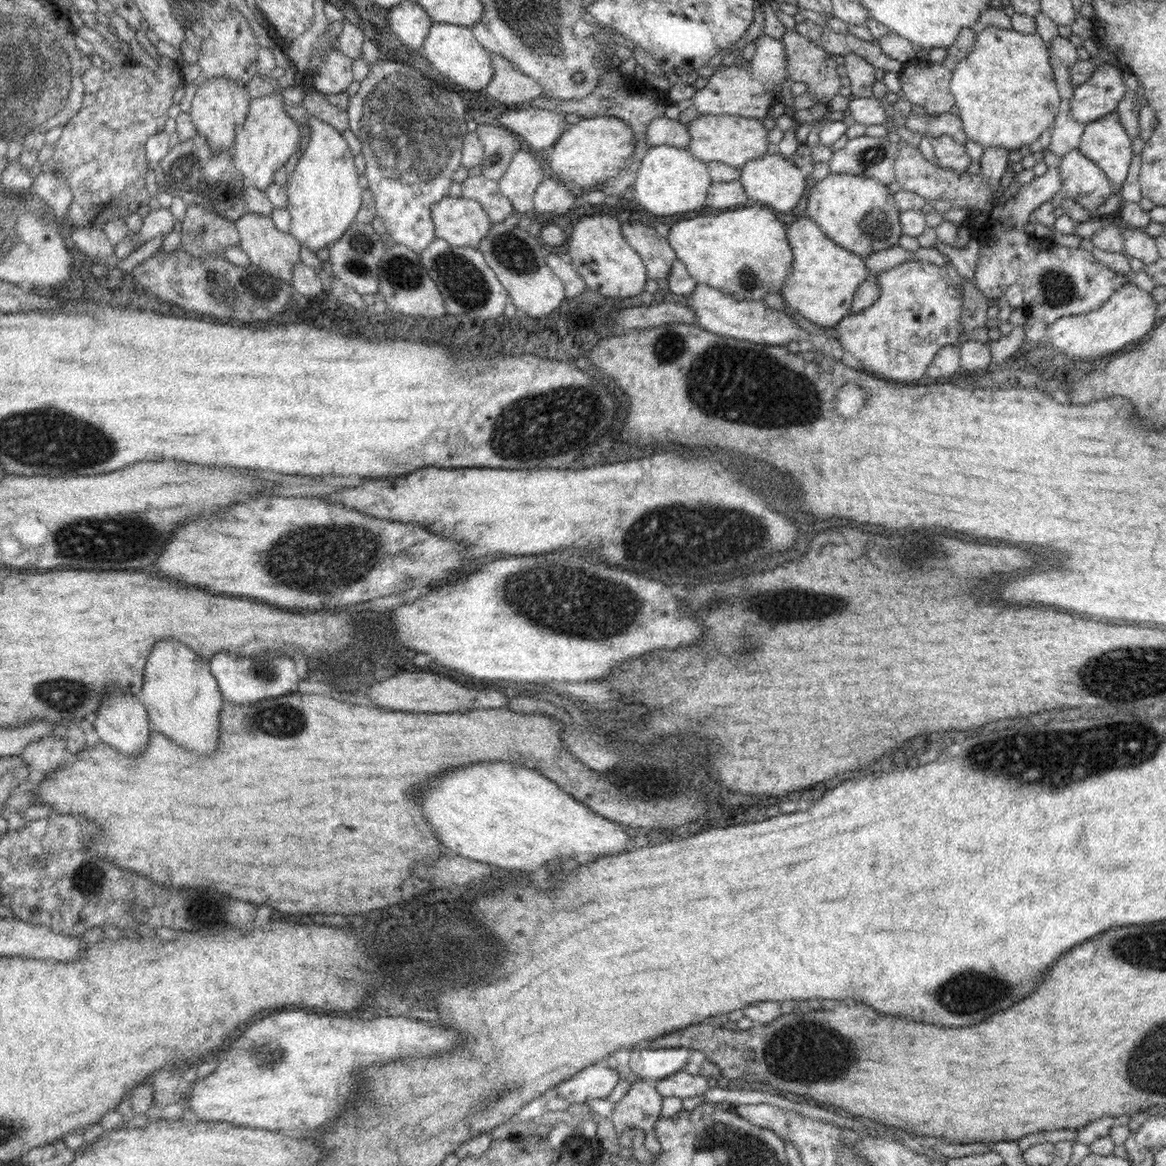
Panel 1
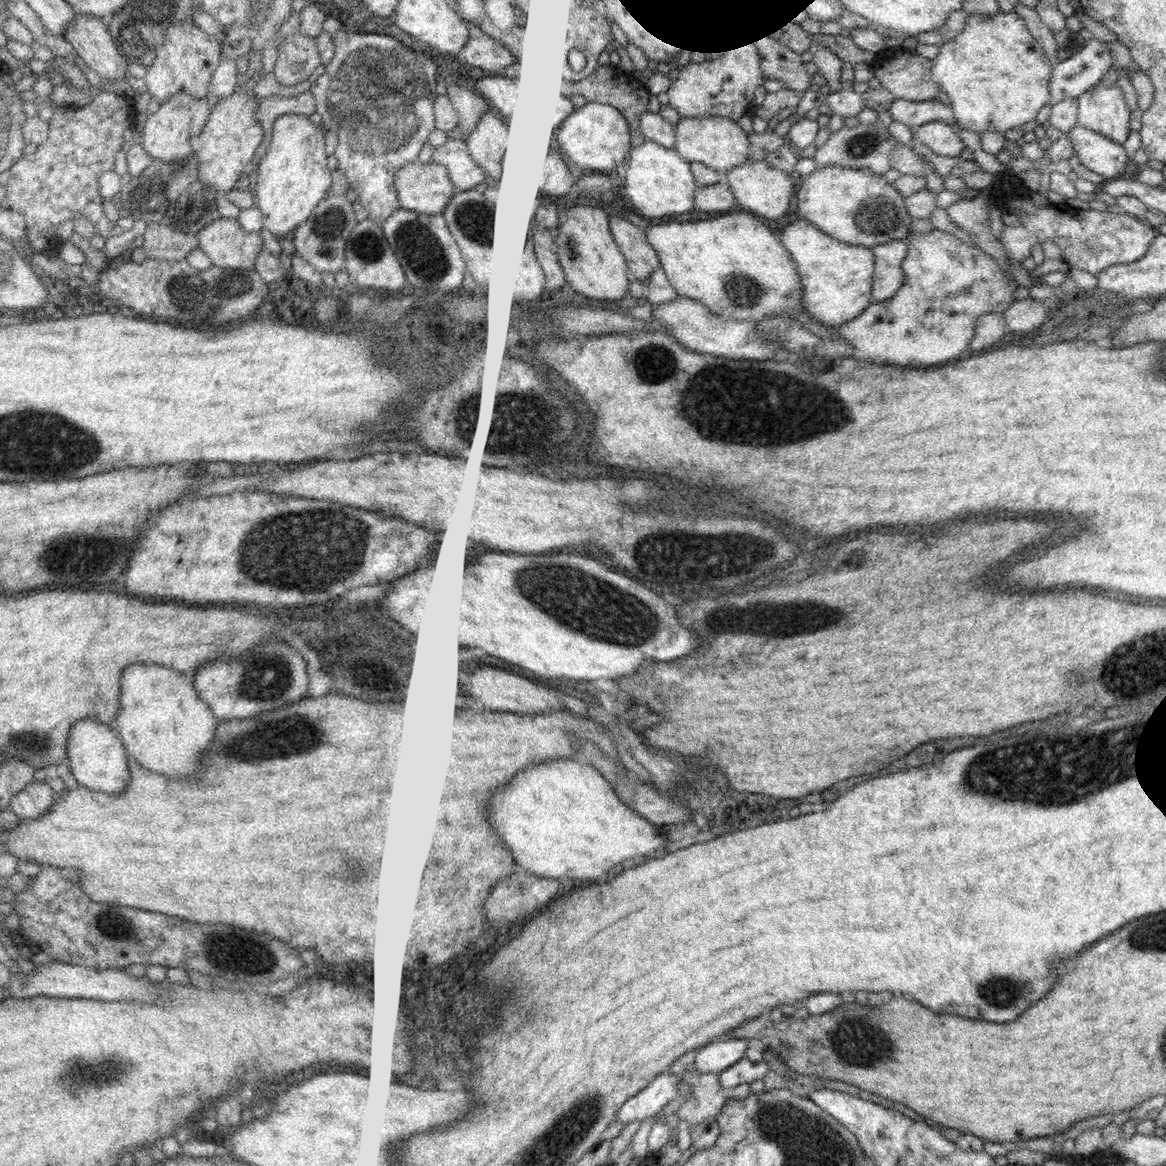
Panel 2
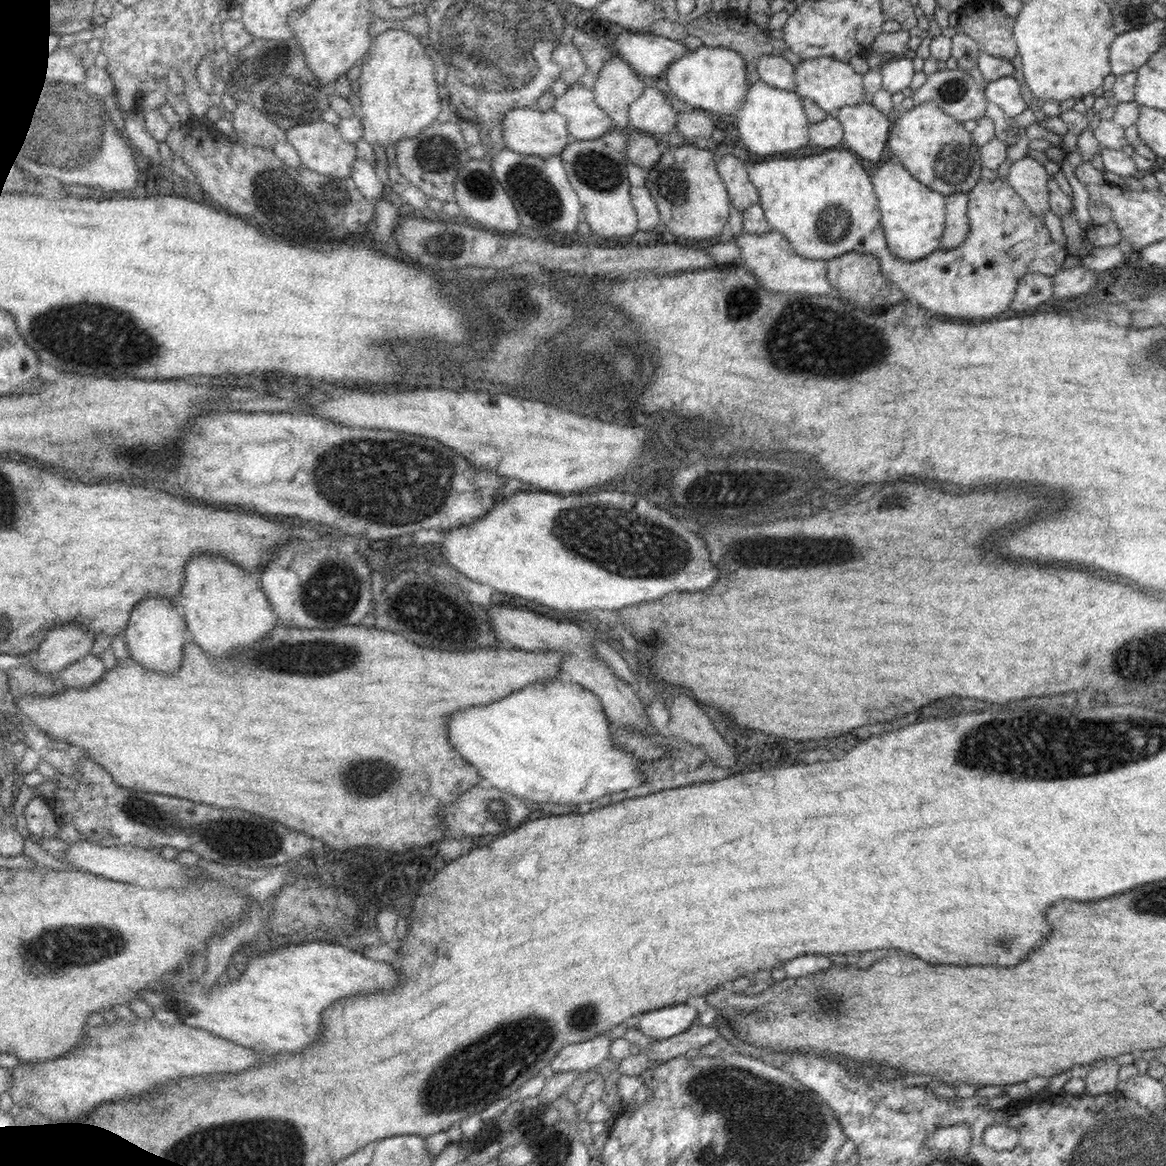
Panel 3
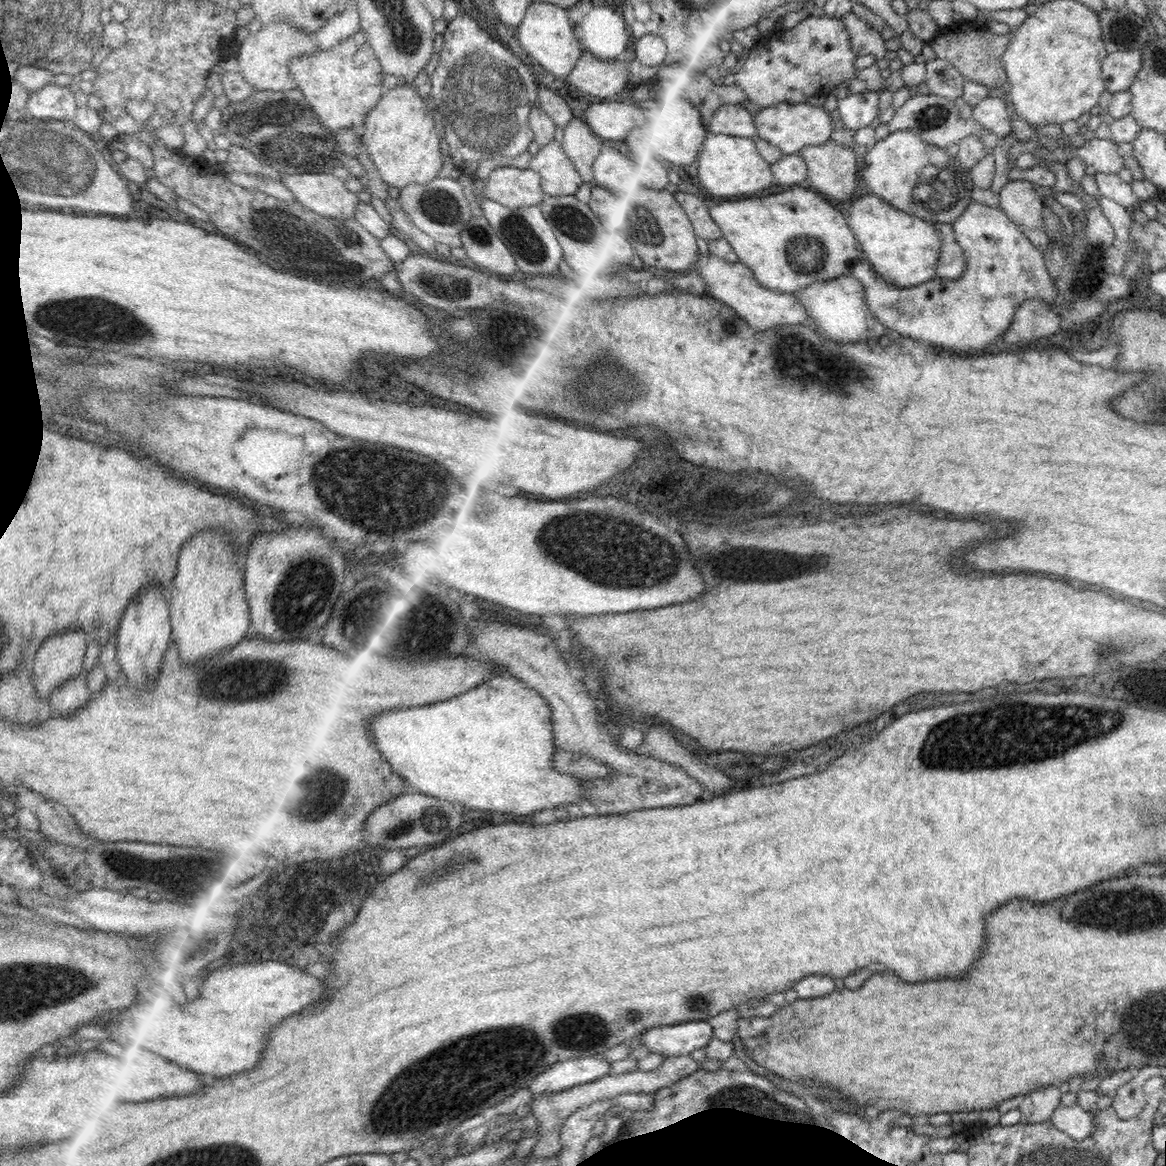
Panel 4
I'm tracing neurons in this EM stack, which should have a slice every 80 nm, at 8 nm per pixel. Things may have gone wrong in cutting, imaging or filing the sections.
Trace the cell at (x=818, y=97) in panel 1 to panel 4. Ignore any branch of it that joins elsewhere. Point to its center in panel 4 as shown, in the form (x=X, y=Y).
(x=863, y=39)

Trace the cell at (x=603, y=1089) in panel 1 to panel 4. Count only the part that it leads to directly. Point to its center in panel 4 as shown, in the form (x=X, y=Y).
(x=579, y=1071)

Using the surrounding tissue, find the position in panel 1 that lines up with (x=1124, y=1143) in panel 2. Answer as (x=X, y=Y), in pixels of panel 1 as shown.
(x=1077, y=1157)

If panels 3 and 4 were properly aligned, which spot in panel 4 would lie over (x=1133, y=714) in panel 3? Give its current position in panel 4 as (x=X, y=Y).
(x=1102, y=696)

